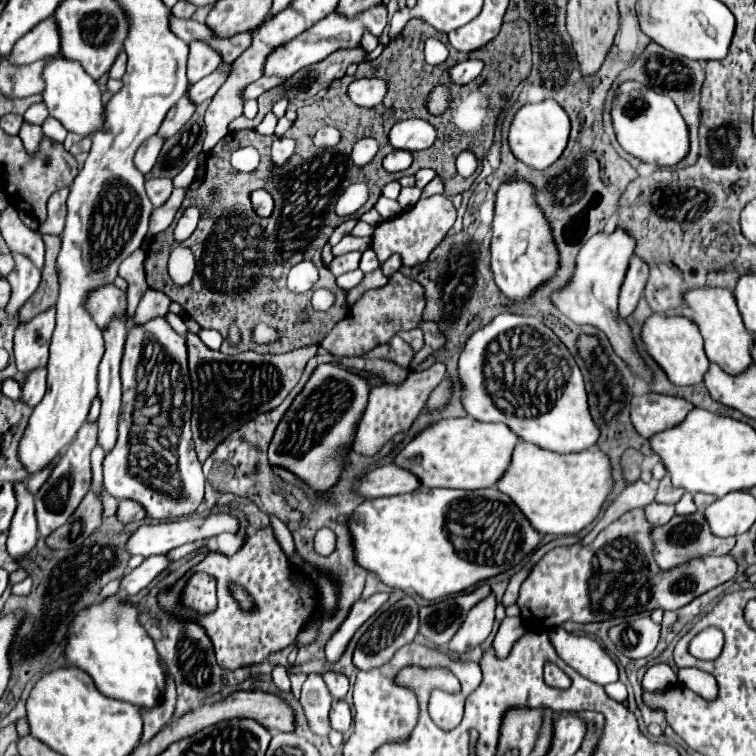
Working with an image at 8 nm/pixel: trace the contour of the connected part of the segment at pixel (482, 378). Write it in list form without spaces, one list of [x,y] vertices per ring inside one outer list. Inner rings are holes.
[[[516,314],[496,316],[468,338],[458,370],[464,384],[462,404],[470,418],[504,422],[522,440],[560,454],[584,452],[596,444],[598,428],[590,416],[582,372],[568,348],[540,318]],[[504,342],[510,342],[508,352],[504,350]],[[488,352],[500,368],[500,376],[492,376],[490,380],[486,378]]]

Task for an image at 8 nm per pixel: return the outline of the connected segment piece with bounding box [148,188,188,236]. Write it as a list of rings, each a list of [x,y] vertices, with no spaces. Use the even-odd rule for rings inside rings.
[[[176,188],[164,206],[152,210],[149,221],[148,236],[156,236],[158,232],[166,230],[166,228],[172,224],[176,210],[180,208],[182,200],[186,198],[186,192],[188,192],[188,188]]]

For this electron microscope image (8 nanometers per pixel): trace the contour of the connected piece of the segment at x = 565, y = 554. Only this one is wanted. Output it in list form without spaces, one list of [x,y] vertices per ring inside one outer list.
[[[636,508],[626,512],[622,518],[606,526],[592,544],[572,544],[572,546],[556,546],[552,548],[530,572],[520,588],[518,606],[522,610],[522,620],[530,630],[548,630],[548,626],[560,626],[566,620],[572,622],[602,622],[610,618],[650,612],[654,608],[676,610],[698,598],[700,594],[728,582],[738,564],[732,554],[726,556],[704,556],[698,560],[690,560],[672,570],[660,570],[652,558],[652,540],[650,540],[650,524],[644,518],[644,510]]]

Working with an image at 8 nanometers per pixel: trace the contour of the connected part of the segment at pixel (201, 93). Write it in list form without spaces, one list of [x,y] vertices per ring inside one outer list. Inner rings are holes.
[[[218,66],[212,74],[208,74],[206,78],[202,78],[200,82],[192,84],[188,88],[188,96],[190,100],[194,100],[194,104],[202,104],[204,100],[214,98],[214,94],[218,92],[218,88],[224,84],[224,80],[228,78],[228,70],[230,66]]]

